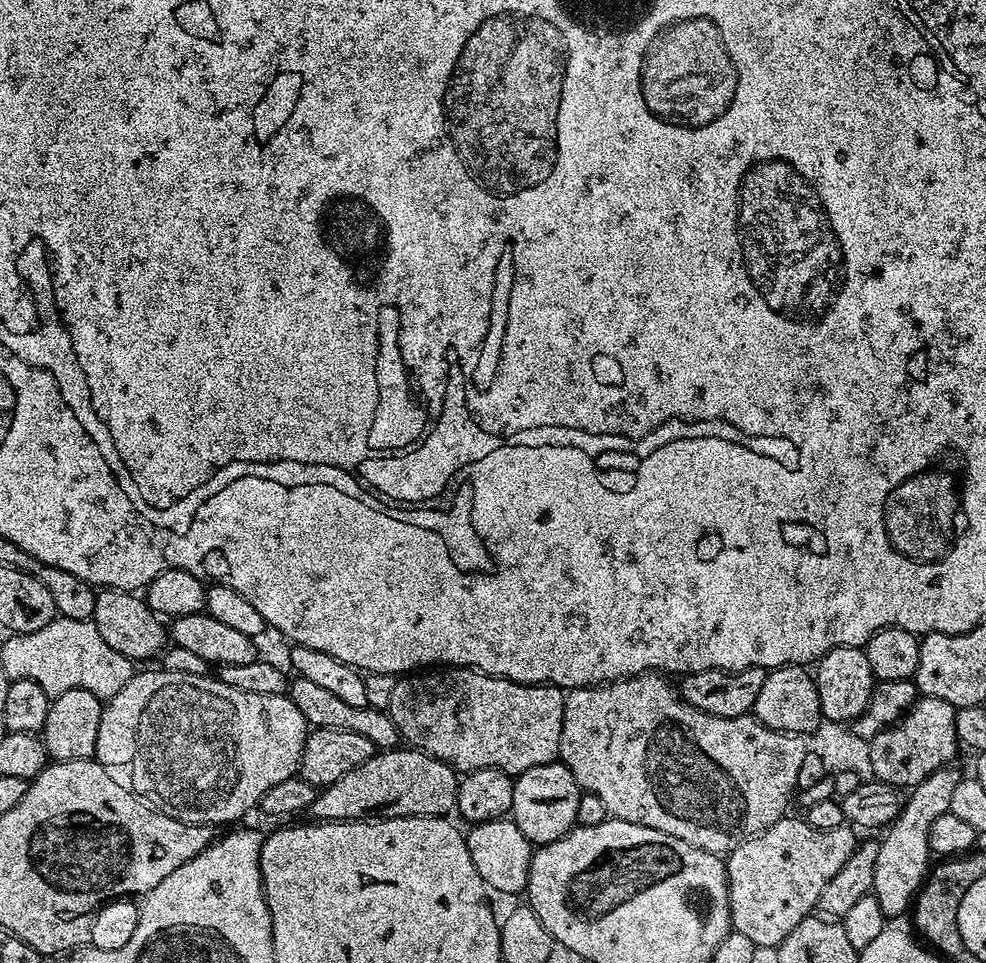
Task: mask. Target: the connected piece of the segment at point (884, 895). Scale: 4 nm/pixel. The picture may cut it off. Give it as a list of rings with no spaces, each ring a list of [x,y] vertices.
[[[952,766],[939,768],[911,789],[903,801],[900,815],[883,833],[884,841],[879,841],[871,895],[875,896],[885,917],[900,916],[907,908],[909,911],[913,907],[916,893],[920,891],[930,871],[928,827],[934,818],[942,818],[942,814],[950,812],[950,794],[954,794],[954,786],[958,786],[962,778],[961,773],[956,773],[954,769]]]

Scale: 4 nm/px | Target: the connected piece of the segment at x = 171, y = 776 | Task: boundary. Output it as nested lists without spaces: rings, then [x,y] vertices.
[[[163,670],[155,671],[137,671],[130,678],[130,682],[126,682],[126,686],[122,686],[122,690],[118,690],[118,694],[107,697],[102,722],[98,726],[95,759],[99,760],[109,770],[124,768],[127,764],[136,768],[139,766],[140,760],[144,760],[144,788],[148,791],[149,796],[147,796],[147,799],[159,805],[168,815],[187,824],[207,824],[209,826],[232,824],[235,820],[242,819],[244,812],[250,811],[251,808],[255,809],[259,805],[262,794],[266,794],[266,790],[270,790],[270,786],[278,786],[278,782],[286,782],[286,778],[297,775],[300,759],[304,753],[304,744],[308,740],[310,725],[307,718],[302,714],[302,710],[298,710],[298,706],[294,706],[291,695],[250,694],[246,690],[226,686],[212,674],[199,676],[198,674],[178,674],[177,672]]]

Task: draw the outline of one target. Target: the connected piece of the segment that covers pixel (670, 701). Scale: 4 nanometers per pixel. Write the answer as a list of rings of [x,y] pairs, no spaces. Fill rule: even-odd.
[[[645,672],[642,676],[630,676],[622,680],[614,680],[606,684],[597,684],[590,688],[574,688],[564,698],[564,721],[562,722],[562,738],[560,739],[559,759],[574,774],[576,783],[584,792],[602,798],[602,806],[606,806],[609,817],[634,822],[638,826],[650,826],[654,830],[662,830],[662,834],[670,834],[682,842],[707,852],[727,854],[733,852],[744,840],[764,832],[774,822],[785,819],[788,803],[793,803],[797,791],[798,770],[802,767],[802,758],[806,758],[809,745],[805,737],[791,732],[770,730],[749,714],[738,718],[718,718],[714,714],[706,714],[687,704],[675,687],[668,685],[669,677],[656,672]]]

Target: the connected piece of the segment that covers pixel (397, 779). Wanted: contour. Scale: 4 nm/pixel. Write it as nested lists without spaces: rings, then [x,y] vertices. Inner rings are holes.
[[[397,746],[377,751],[366,762],[354,766],[338,782],[317,791],[307,815],[316,822],[370,820],[390,816],[443,816],[456,807],[460,785],[451,764],[428,756],[415,746]]]

